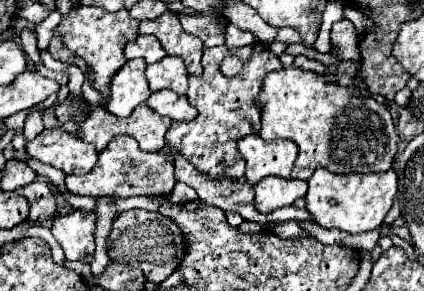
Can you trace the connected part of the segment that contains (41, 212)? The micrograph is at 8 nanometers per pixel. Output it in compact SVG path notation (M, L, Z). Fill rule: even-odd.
M34 180L32 184L24 186L22 196L30 204L30 216L28 216L30 224L42 224L44 220L54 216L56 198L54 198L54 190L46 180Z

